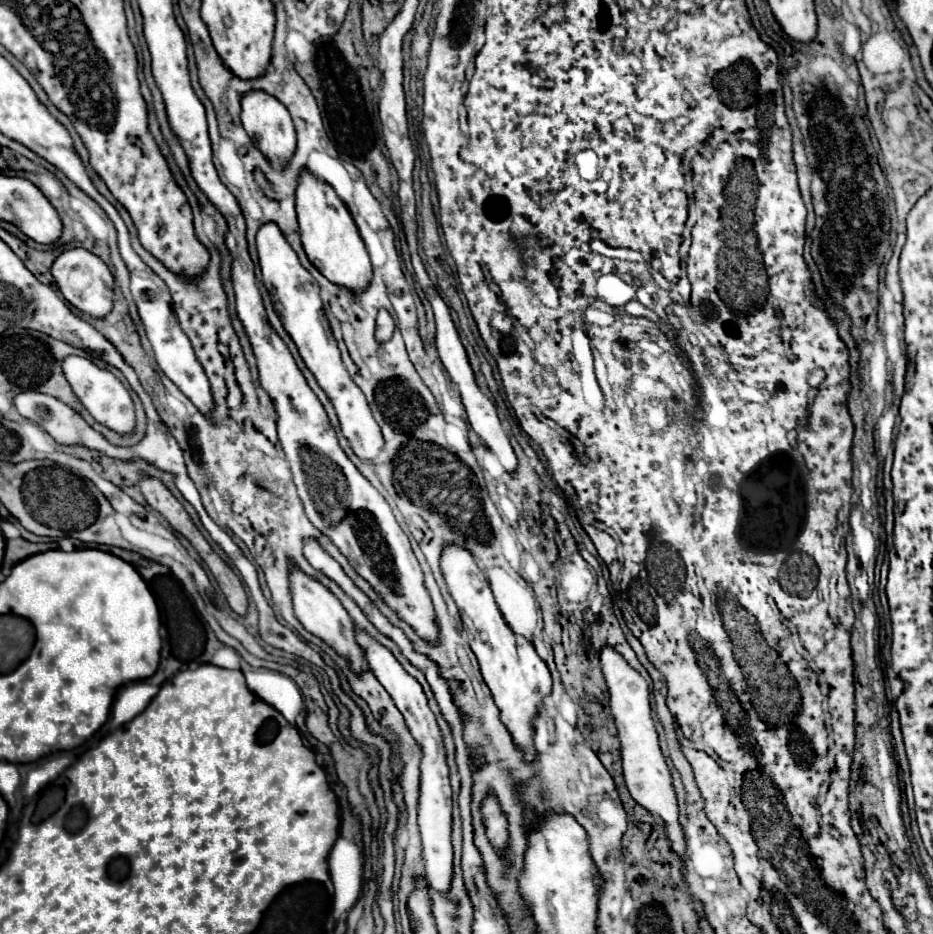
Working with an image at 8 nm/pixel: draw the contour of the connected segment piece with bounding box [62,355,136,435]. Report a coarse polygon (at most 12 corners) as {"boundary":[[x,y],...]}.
{"boundary":[[64,359],[72,391],[104,427],[134,435],[126,387],[90,359]]}

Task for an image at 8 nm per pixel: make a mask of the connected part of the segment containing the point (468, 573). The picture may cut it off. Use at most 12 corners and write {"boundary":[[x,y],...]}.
{"boundary":[[470,551],[440,567],[500,721],[536,761],[546,663],[512,633]]}

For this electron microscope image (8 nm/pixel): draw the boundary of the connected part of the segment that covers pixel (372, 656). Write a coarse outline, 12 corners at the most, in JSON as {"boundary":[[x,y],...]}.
{"boundary":[[356,631],[370,671],[422,751],[418,825],[432,889],[452,879],[452,791],[422,687]]}

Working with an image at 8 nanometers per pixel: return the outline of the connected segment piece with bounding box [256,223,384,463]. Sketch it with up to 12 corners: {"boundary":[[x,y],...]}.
{"boundary":[[276,223],[256,235],[264,285],[352,451],[380,425],[350,379],[318,295]]}

